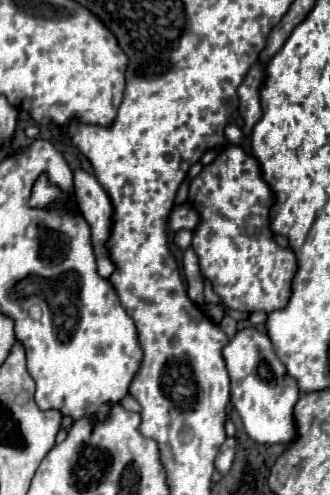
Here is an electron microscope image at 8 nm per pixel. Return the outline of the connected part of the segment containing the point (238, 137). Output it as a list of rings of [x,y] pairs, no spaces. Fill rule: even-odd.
[[[227,125],[225,127],[225,139],[231,143],[231,145],[241,145],[243,143],[243,133],[241,133],[241,129],[237,127],[237,125]]]

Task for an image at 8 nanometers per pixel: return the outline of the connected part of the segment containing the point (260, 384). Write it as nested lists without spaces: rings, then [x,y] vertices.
[[[255,327],[239,331],[223,349],[231,377],[231,403],[237,409],[247,435],[255,443],[291,445],[297,439],[297,421],[293,407],[299,401],[297,381],[287,375],[285,365],[273,351],[269,337]]]

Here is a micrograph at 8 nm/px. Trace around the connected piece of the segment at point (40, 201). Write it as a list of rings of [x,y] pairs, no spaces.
[[[41,175],[41,177],[35,181],[35,185],[33,185],[29,205],[31,205],[31,207],[47,207],[47,205],[53,203],[53,201],[65,201],[65,199],[69,199],[69,197],[63,195],[57,187],[51,187],[51,183],[47,183],[47,177]]]

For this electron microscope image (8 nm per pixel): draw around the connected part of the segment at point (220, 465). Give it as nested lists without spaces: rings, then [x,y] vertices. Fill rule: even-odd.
[[[227,437],[225,443],[221,445],[217,457],[215,457],[215,467],[225,475],[229,469],[231,469],[231,463],[233,463],[233,453],[235,453],[235,439],[233,437]]]

